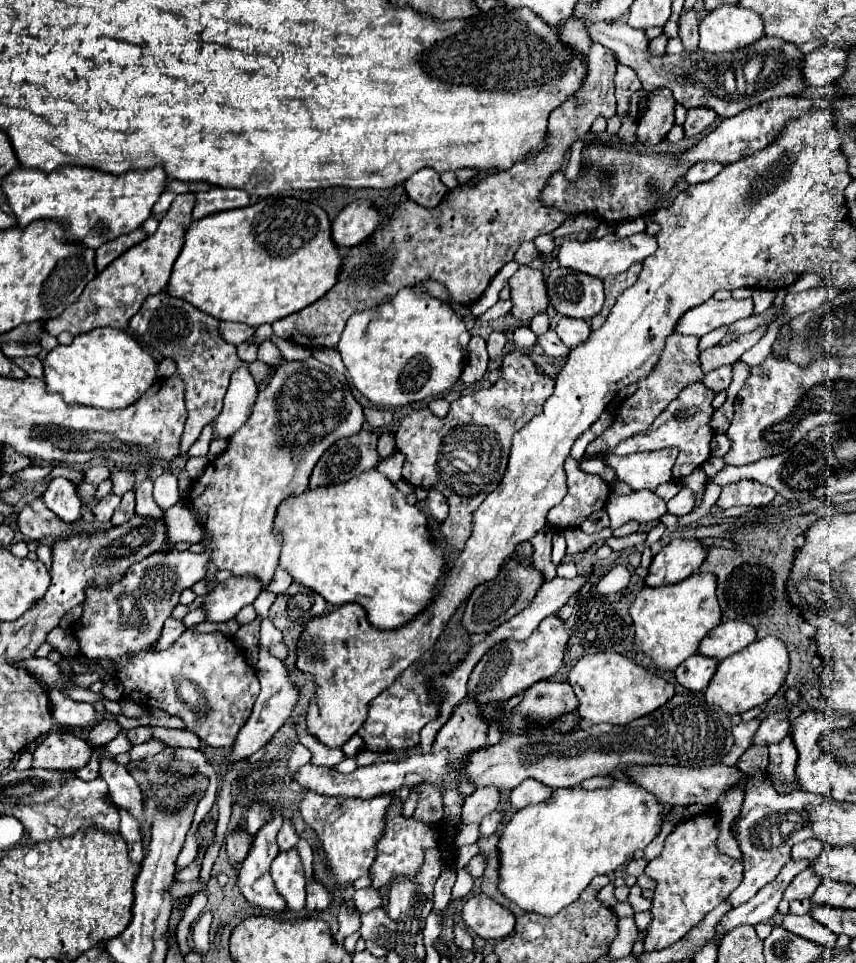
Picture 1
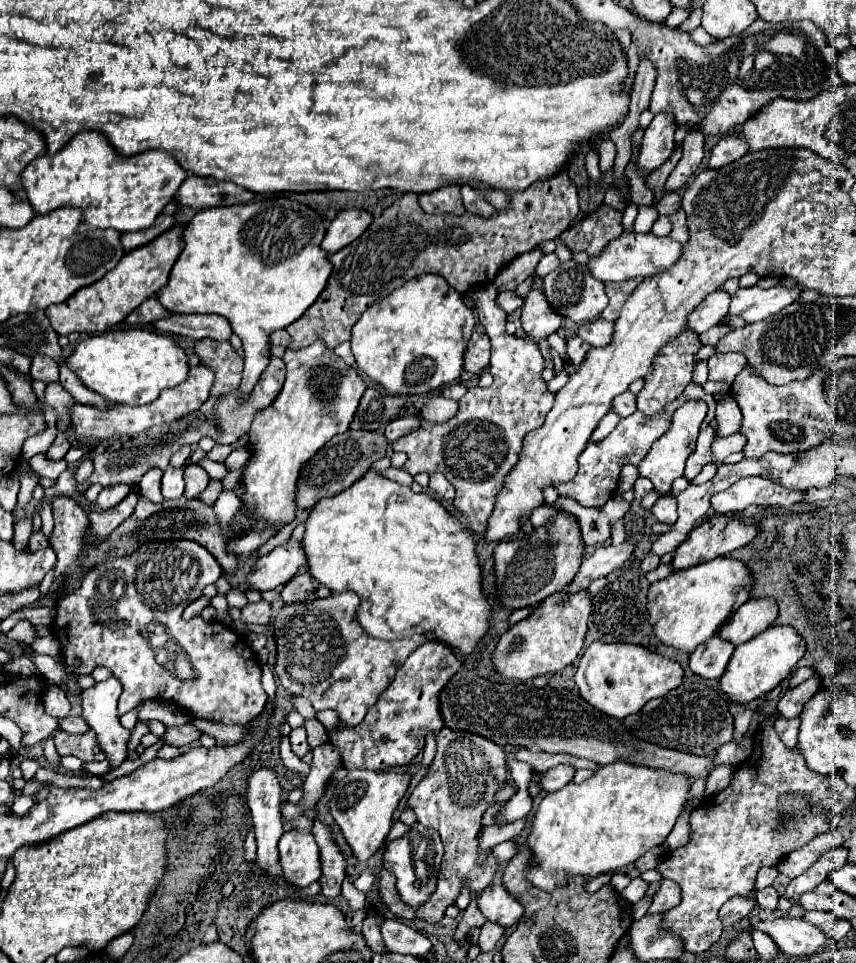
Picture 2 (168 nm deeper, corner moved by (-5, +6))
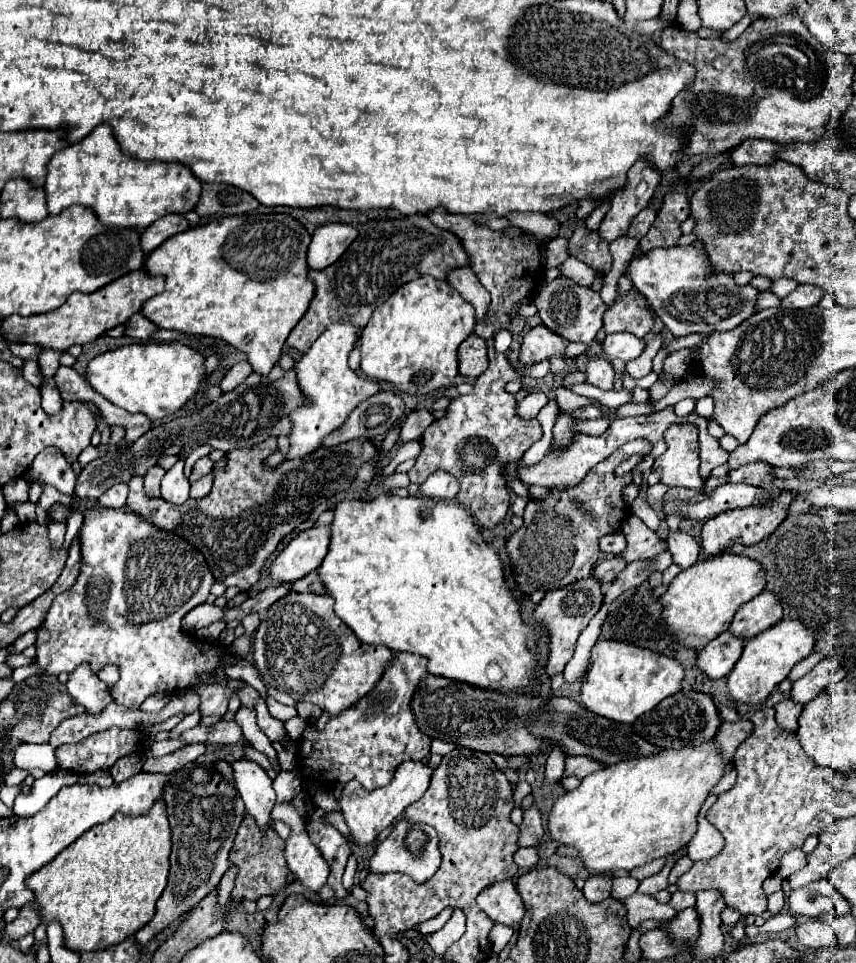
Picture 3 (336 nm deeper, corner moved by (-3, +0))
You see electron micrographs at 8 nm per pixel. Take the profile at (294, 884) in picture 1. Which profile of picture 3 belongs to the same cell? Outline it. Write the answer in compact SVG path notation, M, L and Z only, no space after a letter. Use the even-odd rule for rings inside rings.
M281 802L273 808L271 820L281 820L291 826L291 836L287 840L285 858L297 880L301 880L313 892L319 892L329 876L329 864L317 846L309 840L305 832L305 822L295 810L293 802Z

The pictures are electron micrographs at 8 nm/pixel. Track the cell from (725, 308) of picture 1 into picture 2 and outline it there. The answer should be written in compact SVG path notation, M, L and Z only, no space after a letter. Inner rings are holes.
M779 284L769 290L763 290L759 286L739 288L731 298L731 306L729 306L729 312L725 318L739 316L745 322L765 320L767 316L771 316L771 314L779 312L781 308L785 308L787 304L795 302L801 290L803 290L801 286L789 290Z

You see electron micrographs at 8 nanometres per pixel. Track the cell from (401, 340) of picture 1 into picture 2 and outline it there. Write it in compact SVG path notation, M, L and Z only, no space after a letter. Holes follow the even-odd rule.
M421 274L361 314L361 318L351 328L351 350L357 368L373 382L383 386L389 394L393 396L427 394L429 390L451 384L459 378L463 370L463 356L465 356L467 372L481 374L489 366L489 352L491 352L489 336L481 332L473 332L473 326L475 326L475 316L463 304L463 296L459 292L453 292L453 288L445 284L445 278L437 274Z

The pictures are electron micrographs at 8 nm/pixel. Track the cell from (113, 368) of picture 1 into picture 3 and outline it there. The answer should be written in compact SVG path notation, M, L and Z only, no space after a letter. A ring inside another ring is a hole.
M181 342L129 344L93 358L85 378L111 404L157 420L179 412L197 396L199 384L207 378L205 354Z

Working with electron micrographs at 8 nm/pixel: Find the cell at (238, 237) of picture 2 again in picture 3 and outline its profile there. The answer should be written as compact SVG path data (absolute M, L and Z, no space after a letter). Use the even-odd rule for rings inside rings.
M249 214L227 216L175 234L167 238L163 246L155 248L145 260L147 274L165 278L165 290L147 300L141 312L157 328L177 330L191 336L211 336L231 344L249 356L249 364L255 372L267 376L279 360L289 332L305 314L311 294L315 294L311 280L307 278L309 270L305 264L309 240L311 234L303 228L303 224L287 214L257 214L251 218Z

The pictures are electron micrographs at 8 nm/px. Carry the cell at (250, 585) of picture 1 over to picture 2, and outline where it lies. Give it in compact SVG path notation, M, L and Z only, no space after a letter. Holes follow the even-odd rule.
M287 542L277 546L267 556L261 556L253 570L247 574L247 590L273 590L279 584L291 580L301 566L305 566L301 542Z

